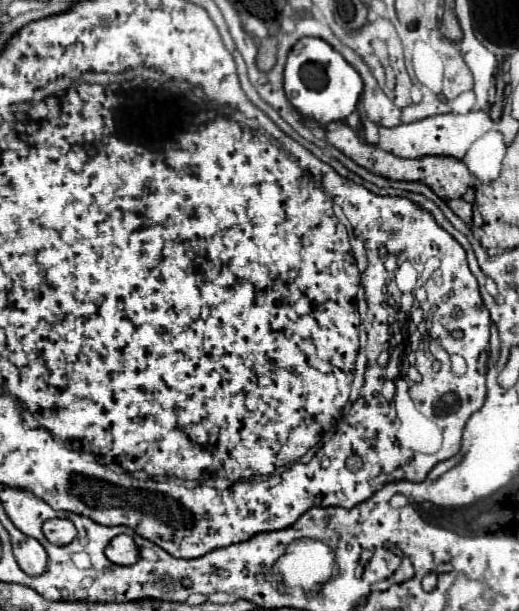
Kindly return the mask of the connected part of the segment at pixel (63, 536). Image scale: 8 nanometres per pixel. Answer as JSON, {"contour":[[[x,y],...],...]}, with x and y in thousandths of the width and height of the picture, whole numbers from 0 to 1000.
{"contour":[[[92,849],[81,859],[81,869],[104,892],[131,892],[146,879],[146,863],[131,849]]]}

